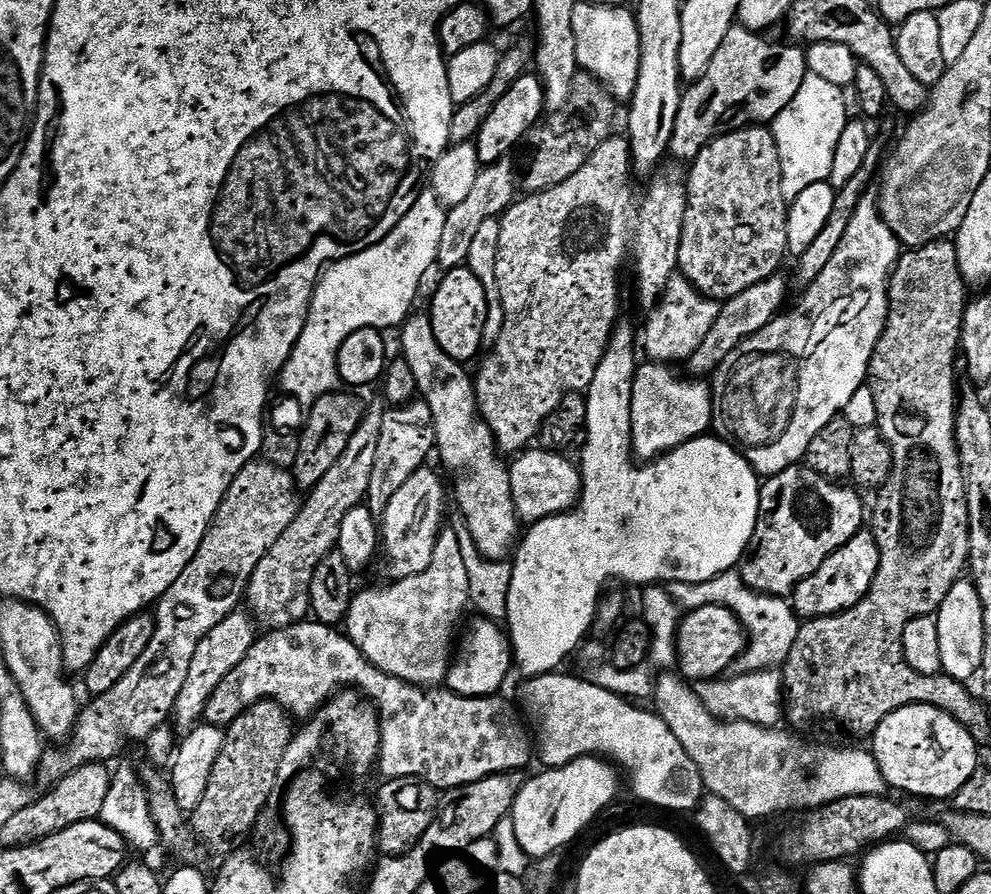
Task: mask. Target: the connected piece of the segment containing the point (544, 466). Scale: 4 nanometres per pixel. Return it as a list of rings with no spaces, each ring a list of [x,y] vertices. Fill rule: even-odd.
[[[524,450],[515,457],[510,464],[508,477],[510,478],[510,490],[517,517],[521,521],[535,522],[542,518],[559,516],[567,512],[580,498],[582,481],[580,469],[575,463],[567,460],[567,455],[558,452],[546,452],[543,450]]]

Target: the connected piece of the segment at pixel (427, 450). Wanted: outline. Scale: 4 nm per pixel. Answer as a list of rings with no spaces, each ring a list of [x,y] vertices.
[[[409,402],[403,406],[392,406],[384,412],[378,442],[374,450],[374,470],[370,470],[370,486],[366,505],[376,518],[384,515],[390,498],[398,494],[398,486],[404,485],[419,468],[425,467],[428,455],[433,455],[436,435],[432,426],[430,408],[423,402]]]

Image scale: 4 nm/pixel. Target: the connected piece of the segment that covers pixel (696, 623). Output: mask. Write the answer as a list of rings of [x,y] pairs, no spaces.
[[[717,604],[691,609],[676,630],[678,670],[690,682],[707,682],[723,677],[727,673],[724,671],[731,669],[740,659],[745,647],[746,633],[739,618],[730,609]]]

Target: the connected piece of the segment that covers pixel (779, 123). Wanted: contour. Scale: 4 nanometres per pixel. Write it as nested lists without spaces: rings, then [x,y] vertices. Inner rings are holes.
[[[809,74],[798,86],[798,94],[778,114],[770,125],[770,131],[778,148],[778,162],[782,168],[782,198],[790,202],[802,194],[802,190],[815,184],[823,184],[830,178],[830,169],[834,166],[834,150],[838,147],[838,138],[846,130],[850,114],[842,102],[843,88]]]

